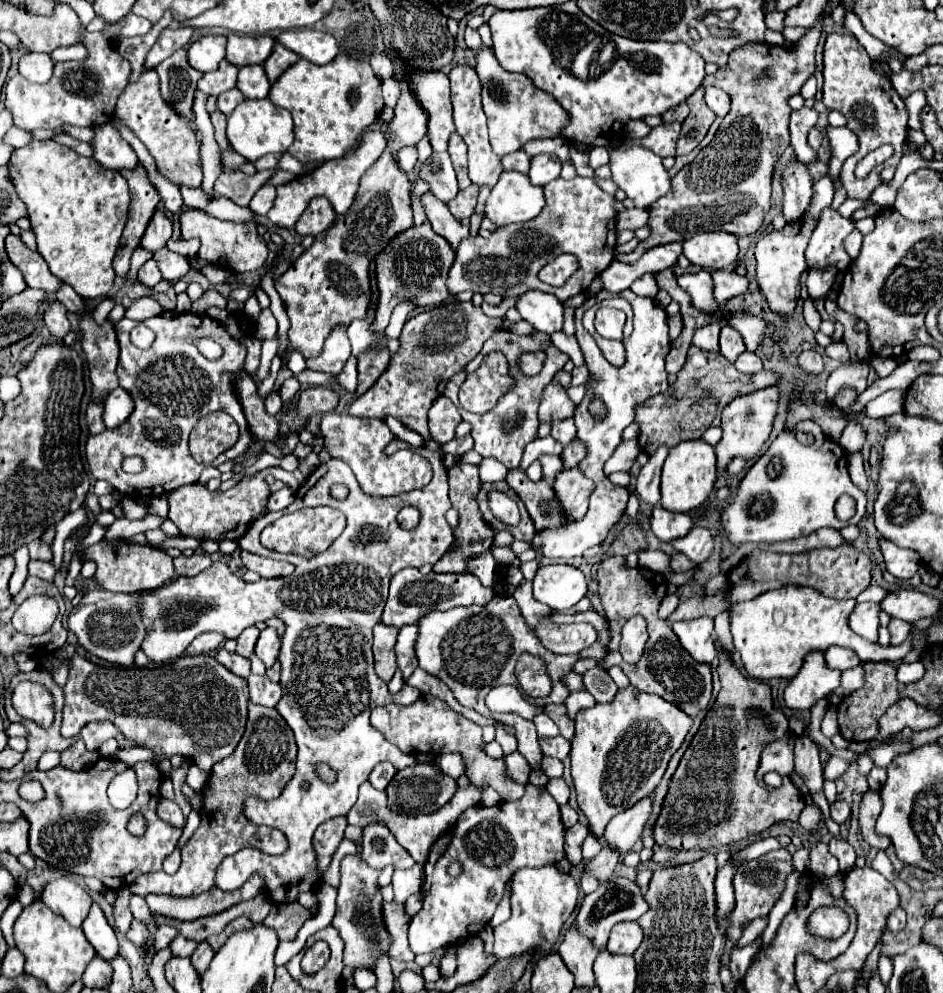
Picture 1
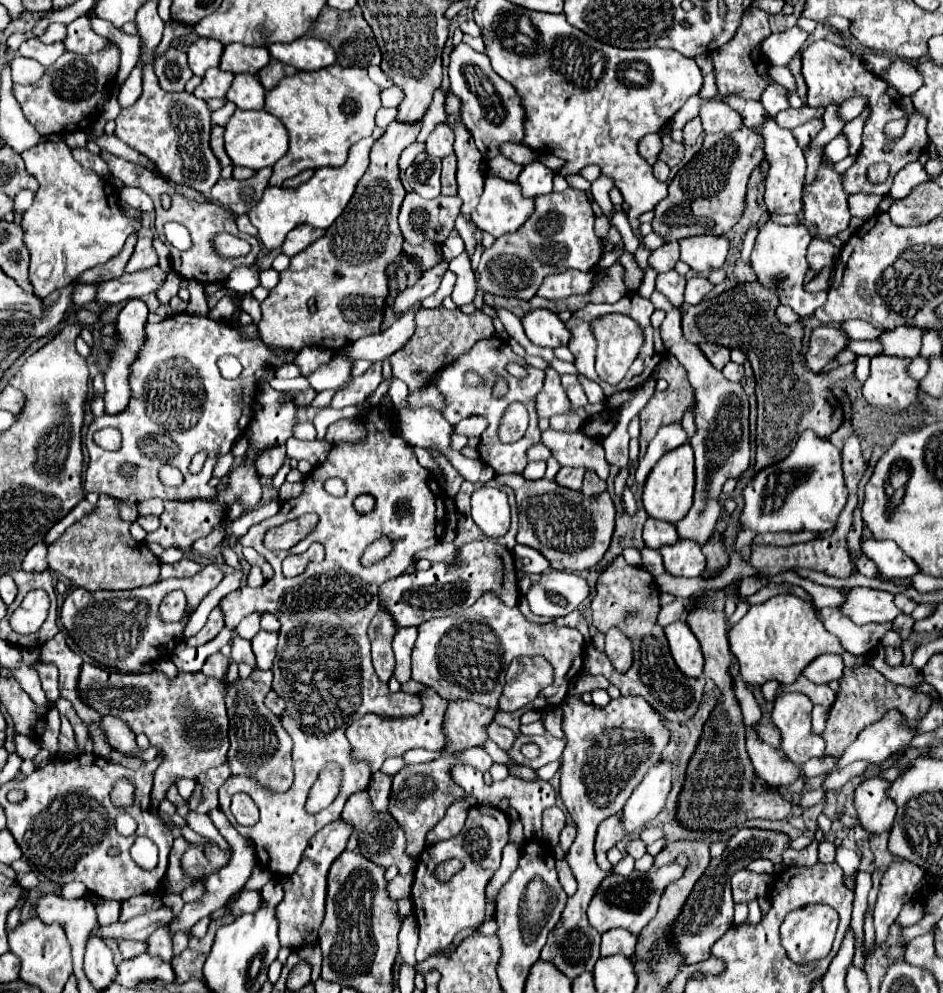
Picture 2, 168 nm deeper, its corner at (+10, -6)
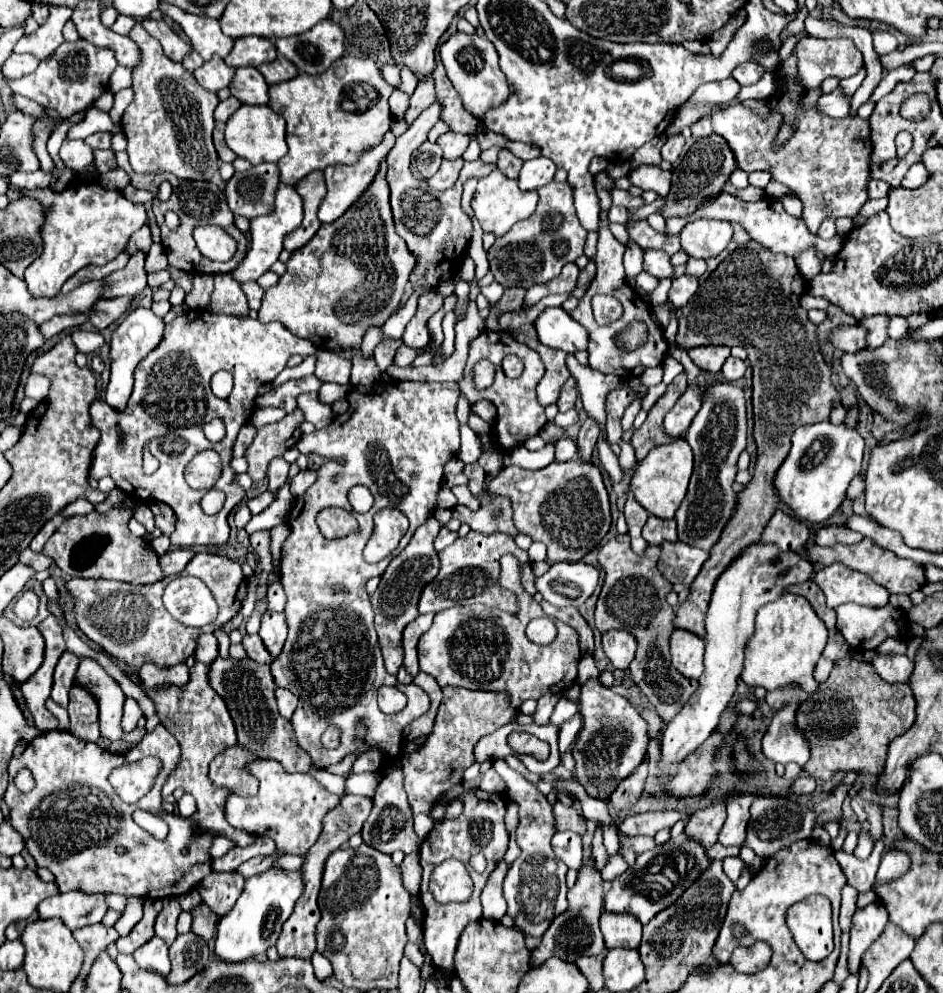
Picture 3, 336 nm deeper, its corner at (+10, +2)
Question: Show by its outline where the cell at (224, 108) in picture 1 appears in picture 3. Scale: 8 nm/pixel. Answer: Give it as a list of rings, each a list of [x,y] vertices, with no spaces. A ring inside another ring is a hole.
[[[229,97],[229,99],[225,99],[225,101],[221,101],[219,105],[217,105],[217,109],[215,109],[215,119],[217,121],[227,121],[237,109],[239,109],[239,101],[235,99],[235,97]]]

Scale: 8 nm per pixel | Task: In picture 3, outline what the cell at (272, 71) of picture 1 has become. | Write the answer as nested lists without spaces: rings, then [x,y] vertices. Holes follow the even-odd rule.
[[[277,55],[275,61],[271,63],[263,63],[257,67],[261,71],[261,75],[265,77],[265,81],[269,85],[273,83],[281,83],[281,81],[287,81],[287,79],[293,79],[297,75],[297,69],[291,61],[287,61],[283,55]]]

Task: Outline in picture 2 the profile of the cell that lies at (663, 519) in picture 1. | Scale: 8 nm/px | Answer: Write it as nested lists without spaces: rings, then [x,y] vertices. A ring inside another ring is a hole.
[[[647,519],[643,527],[643,541],[649,549],[659,549],[663,545],[673,545],[677,541],[677,531],[673,523],[659,521],[659,519]]]

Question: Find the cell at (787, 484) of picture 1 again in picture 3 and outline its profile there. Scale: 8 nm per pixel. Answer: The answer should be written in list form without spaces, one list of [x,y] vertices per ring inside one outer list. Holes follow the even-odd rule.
[[[829,421],[801,425],[795,429],[795,445],[773,477],[773,487],[779,501],[787,505],[795,517],[809,523],[823,523],[839,509],[851,477],[861,471],[861,461],[863,439],[857,429],[831,425]]]

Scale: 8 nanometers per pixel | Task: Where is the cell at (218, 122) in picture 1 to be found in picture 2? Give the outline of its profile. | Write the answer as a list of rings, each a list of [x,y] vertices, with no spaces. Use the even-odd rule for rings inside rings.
[[[213,125],[213,129],[211,129],[211,149],[213,149],[215,157],[219,159],[221,167],[227,167],[227,165],[231,165],[231,159],[227,157],[225,147],[223,147],[223,131],[225,131],[223,127]]]

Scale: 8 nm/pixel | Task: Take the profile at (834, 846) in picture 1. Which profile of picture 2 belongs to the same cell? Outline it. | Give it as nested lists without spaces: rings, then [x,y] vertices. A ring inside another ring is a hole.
[[[819,841],[819,861],[833,863],[835,861],[835,845],[829,841]]]

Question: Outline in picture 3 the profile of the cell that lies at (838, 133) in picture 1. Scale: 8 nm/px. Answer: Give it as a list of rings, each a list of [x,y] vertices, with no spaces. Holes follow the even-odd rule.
[[[903,65],[903,67],[897,67],[897,69],[893,69],[893,71],[889,71],[883,79],[881,79],[881,83],[875,87],[875,91],[871,93],[871,97],[869,97],[869,101],[873,101],[873,103],[877,103],[881,97],[885,97],[897,83],[909,83],[909,79],[915,75],[915,71],[909,67],[909,65]]]

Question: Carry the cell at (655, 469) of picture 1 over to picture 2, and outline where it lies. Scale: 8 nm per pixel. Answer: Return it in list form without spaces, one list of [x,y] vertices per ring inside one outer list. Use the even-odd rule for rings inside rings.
[[[675,421],[675,423],[671,423],[671,425],[663,425],[663,427],[657,431],[655,439],[649,443],[645,457],[639,461],[639,467],[637,467],[637,473],[635,473],[637,483],[643,485],[645,479],[647,479],[647,475],[649,475],[649,471],[653,469],[653,465],[655,465],[665,453],[669,453],[671,449],[683,445],[685,441],[687,441],[687,433],[685,433],[681,421]]]

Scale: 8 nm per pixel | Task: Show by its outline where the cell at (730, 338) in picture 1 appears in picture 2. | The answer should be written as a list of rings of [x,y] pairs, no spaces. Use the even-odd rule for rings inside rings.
[[[701,343],[699,349],[703,351],[703,355],[711,361],[711,365],[715,369],[723,369],[729,363],[729,349],[715,345],[715,343]]]

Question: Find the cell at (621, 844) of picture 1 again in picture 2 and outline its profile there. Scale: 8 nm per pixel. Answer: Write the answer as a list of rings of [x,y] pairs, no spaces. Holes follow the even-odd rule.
[[[659,761],[659,765],[653,765],[625,803],[621,819],[627,833],[641,831],[665,807],[671,791],[671,765],[671,761]]]

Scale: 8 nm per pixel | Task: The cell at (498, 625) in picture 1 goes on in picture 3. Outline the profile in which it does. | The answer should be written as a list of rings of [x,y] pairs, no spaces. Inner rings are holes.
[[[501,557],[499,585],[507,587],[519,605],[517,613],[477,605],[475,607],[451,607],[437,613],[429,631],[419,639],[419,671],[429,673],[441,687],[465,687],[477,691],[507,693],[513,709],[519,709],[527,699],[539,699],[545,693],[563,693],[577,677],[577,663],[581,659],[579,635],[573,627],[555,619],[557,637],[549,645],[535,645],[527,639],[525,629],[535,617],[543,617],[539,603],[521,589],[519,565],[515,557]]]

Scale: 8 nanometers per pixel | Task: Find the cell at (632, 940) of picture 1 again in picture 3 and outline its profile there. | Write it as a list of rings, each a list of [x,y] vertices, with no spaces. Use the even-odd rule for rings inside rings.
[[[603,913],[601,915],[601,933],[605,937],[607,949],[637,949],[641,943],[641,923],[637,917],[619,915],[619,913]]]

